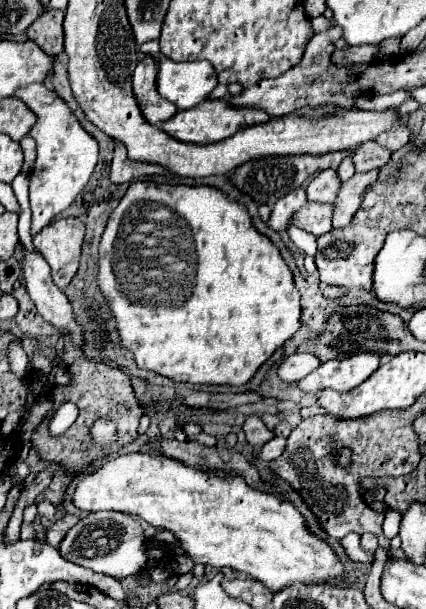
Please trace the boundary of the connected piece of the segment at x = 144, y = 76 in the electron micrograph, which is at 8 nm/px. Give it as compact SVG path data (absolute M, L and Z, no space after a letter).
M146 54L134 74L132 74L132 88L134 88L134 94L136 94L136 100L140 104L140 110L144 114L144 118L150 122L150 124L158 124L158 122L166 122L168 118L172 118L178 108L164 100L158 90L156 90L156 72L158 72L158 64L156 64L156 56L152 54Z

